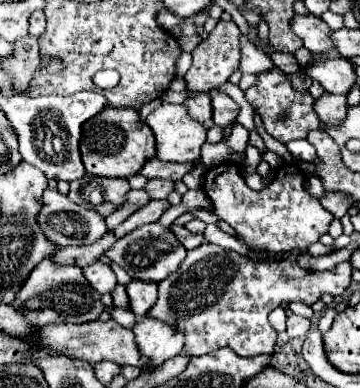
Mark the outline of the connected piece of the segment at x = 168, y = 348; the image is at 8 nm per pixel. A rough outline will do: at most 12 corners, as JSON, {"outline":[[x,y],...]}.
{"outline":[[144,317],[132,327],[154,369],[182,353],[184,339],[164,321]]}

